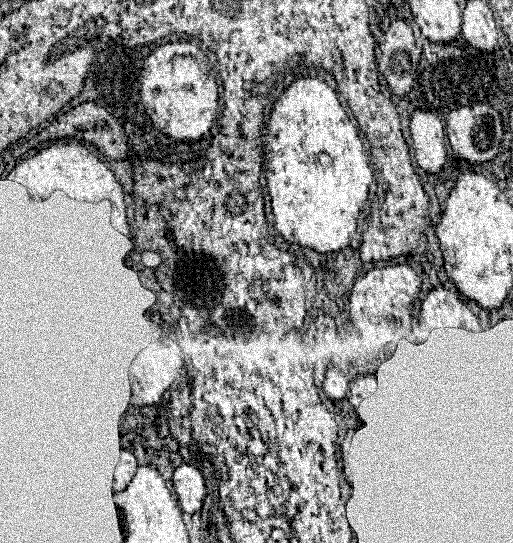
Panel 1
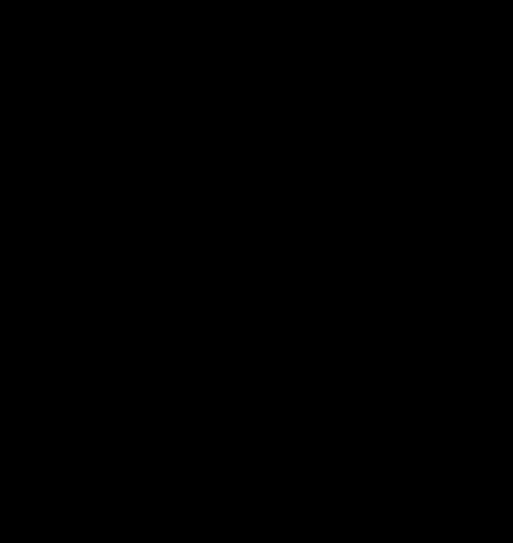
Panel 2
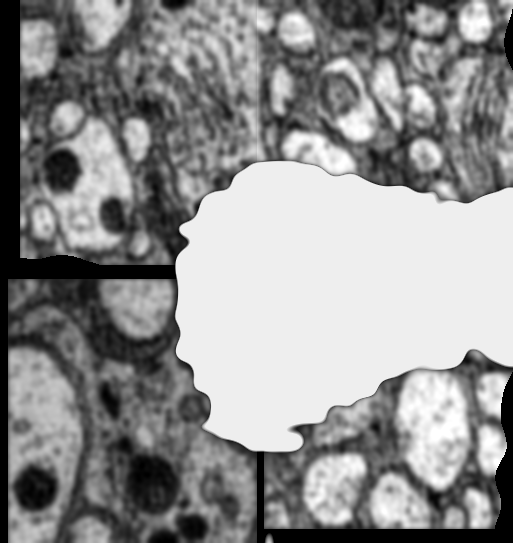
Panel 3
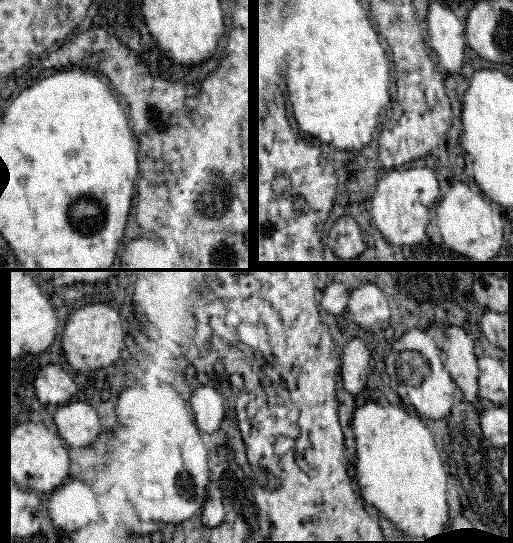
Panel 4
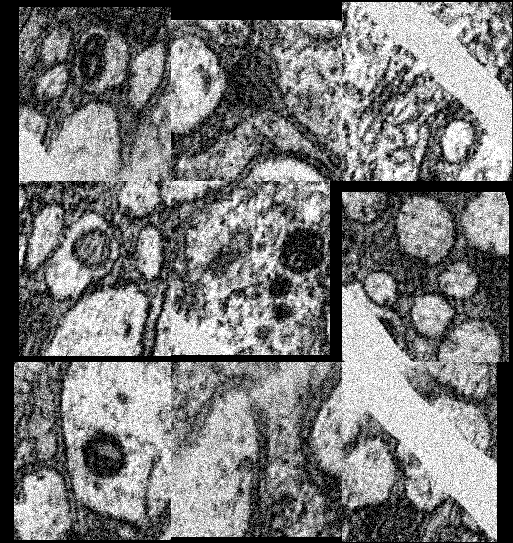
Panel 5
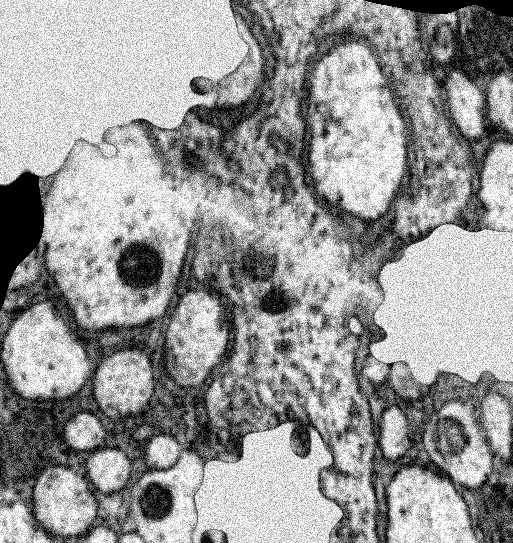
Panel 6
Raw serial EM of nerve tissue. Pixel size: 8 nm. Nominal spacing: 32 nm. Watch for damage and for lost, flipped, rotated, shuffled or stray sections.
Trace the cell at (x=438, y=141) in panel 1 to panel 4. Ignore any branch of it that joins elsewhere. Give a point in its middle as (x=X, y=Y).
(x=447, y=32)

